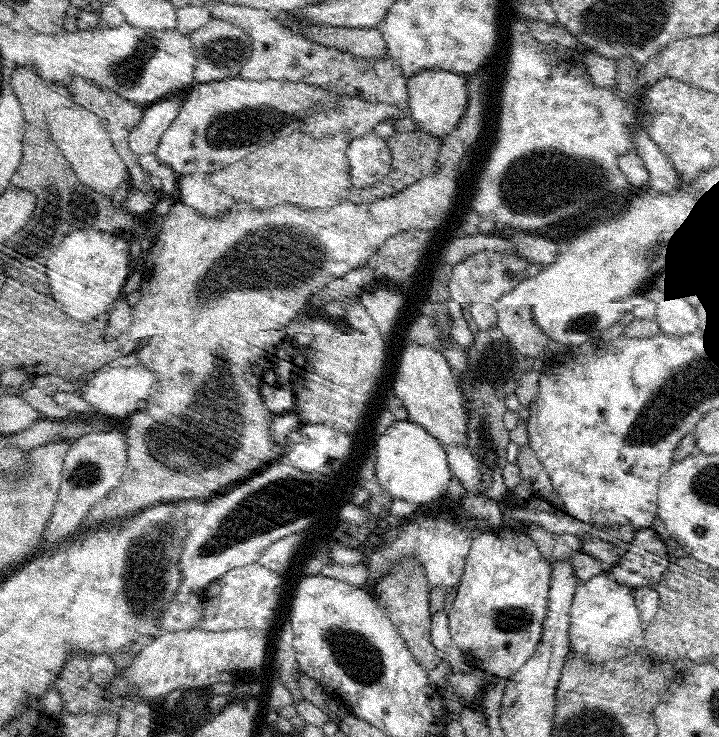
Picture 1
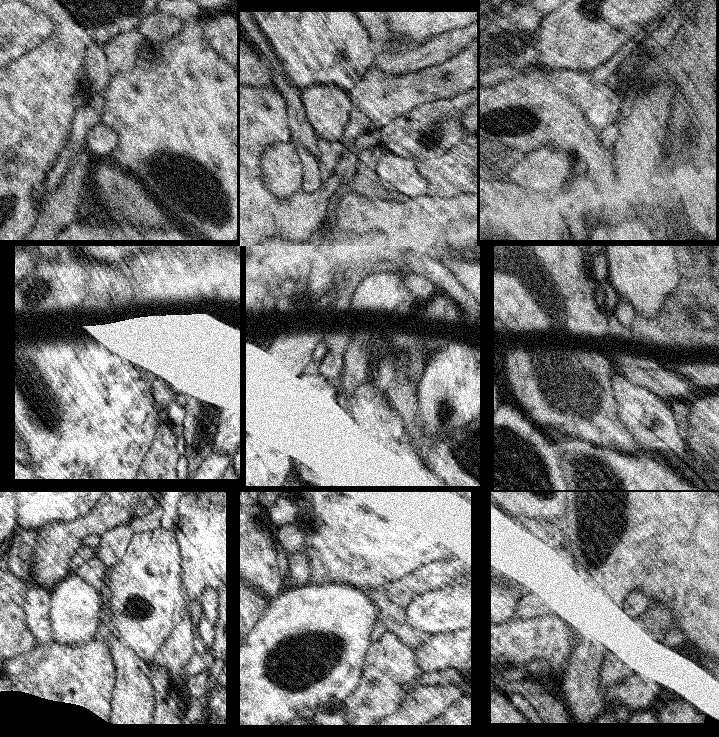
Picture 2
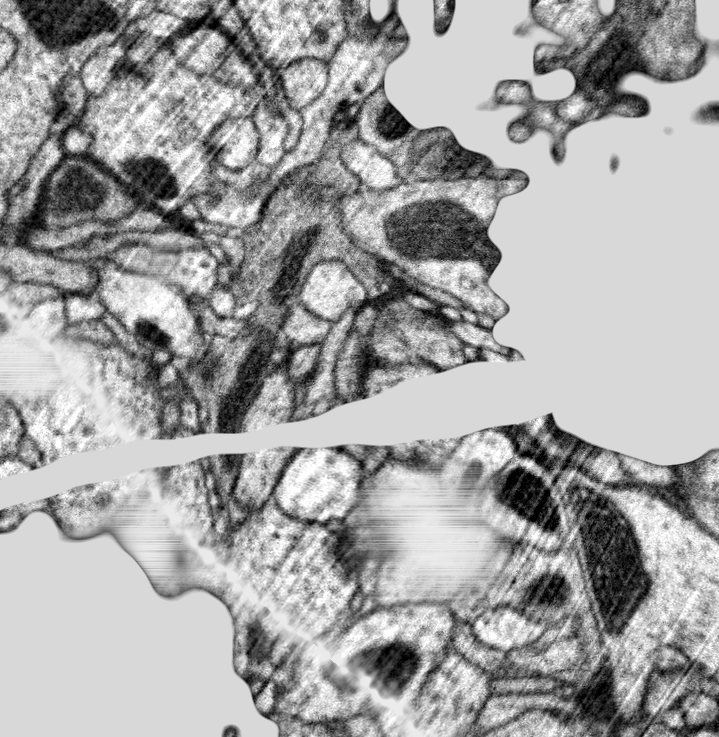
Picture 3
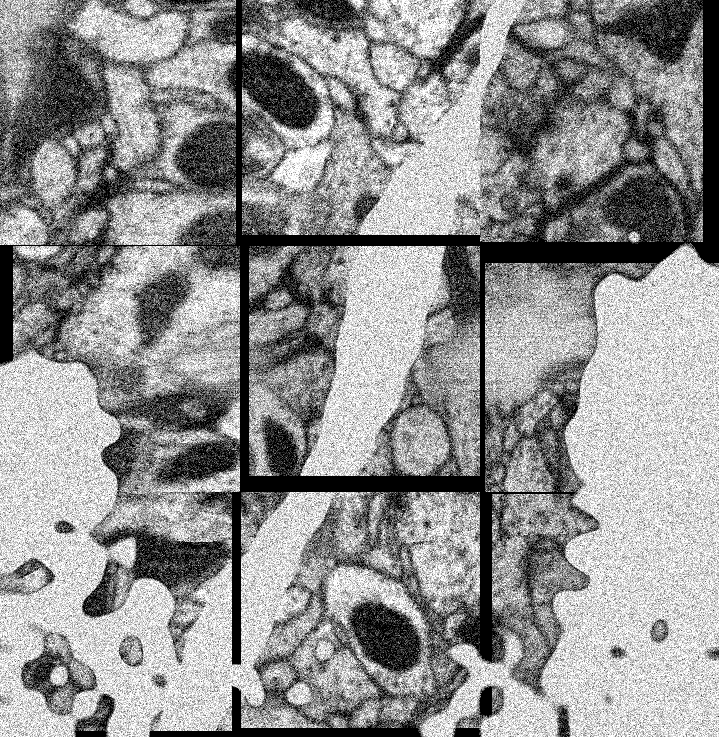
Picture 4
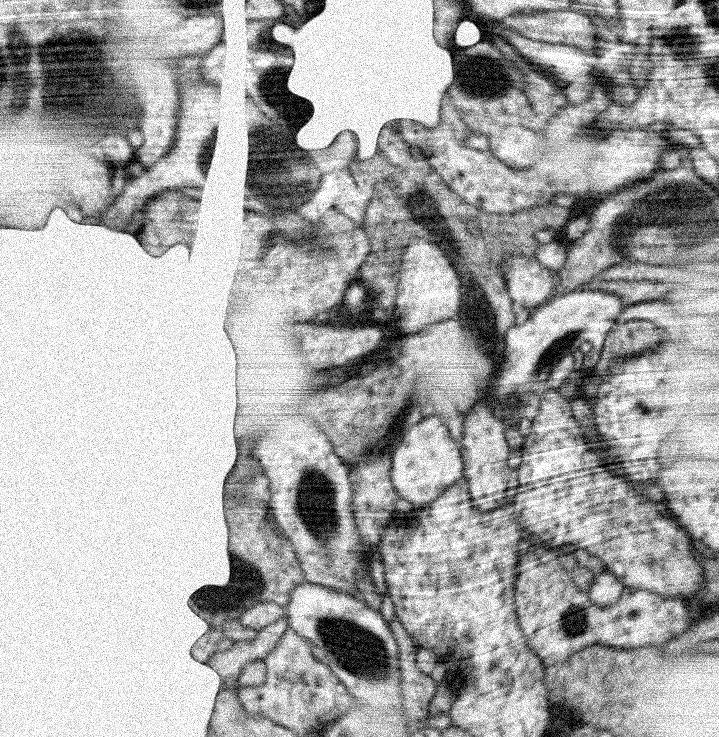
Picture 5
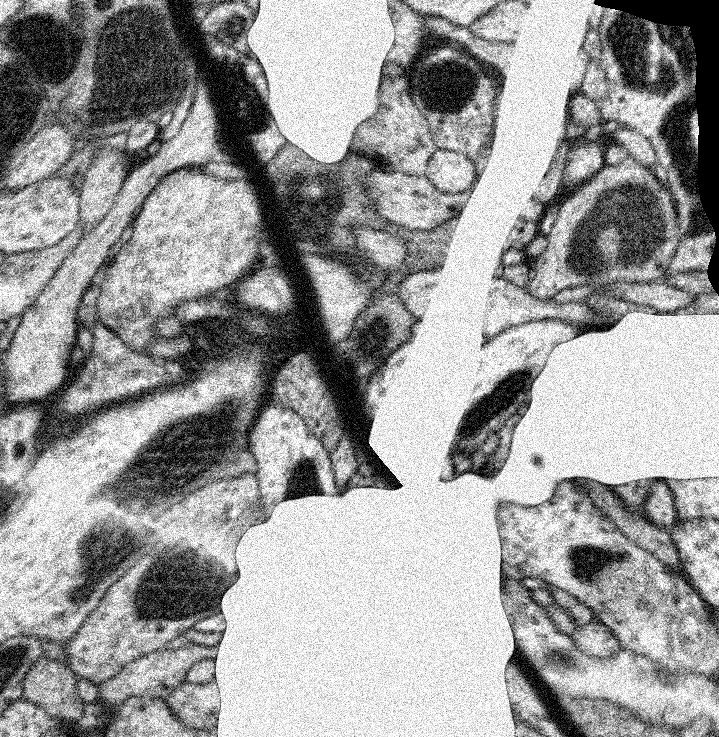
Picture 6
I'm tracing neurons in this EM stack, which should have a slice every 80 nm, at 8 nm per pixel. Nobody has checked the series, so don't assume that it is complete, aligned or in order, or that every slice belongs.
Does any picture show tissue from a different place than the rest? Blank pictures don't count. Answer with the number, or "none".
none

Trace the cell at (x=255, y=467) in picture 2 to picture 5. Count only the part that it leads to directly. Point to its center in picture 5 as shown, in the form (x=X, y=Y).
(x=425, y=464)

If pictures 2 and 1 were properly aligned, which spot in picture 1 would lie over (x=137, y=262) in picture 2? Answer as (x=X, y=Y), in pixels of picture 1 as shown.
(x=622, y=263)

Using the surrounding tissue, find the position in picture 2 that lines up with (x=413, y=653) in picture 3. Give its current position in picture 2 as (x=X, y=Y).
(x=348, y=634)

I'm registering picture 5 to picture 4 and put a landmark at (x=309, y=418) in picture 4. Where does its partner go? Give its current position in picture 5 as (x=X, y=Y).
(x=352, y=456)

